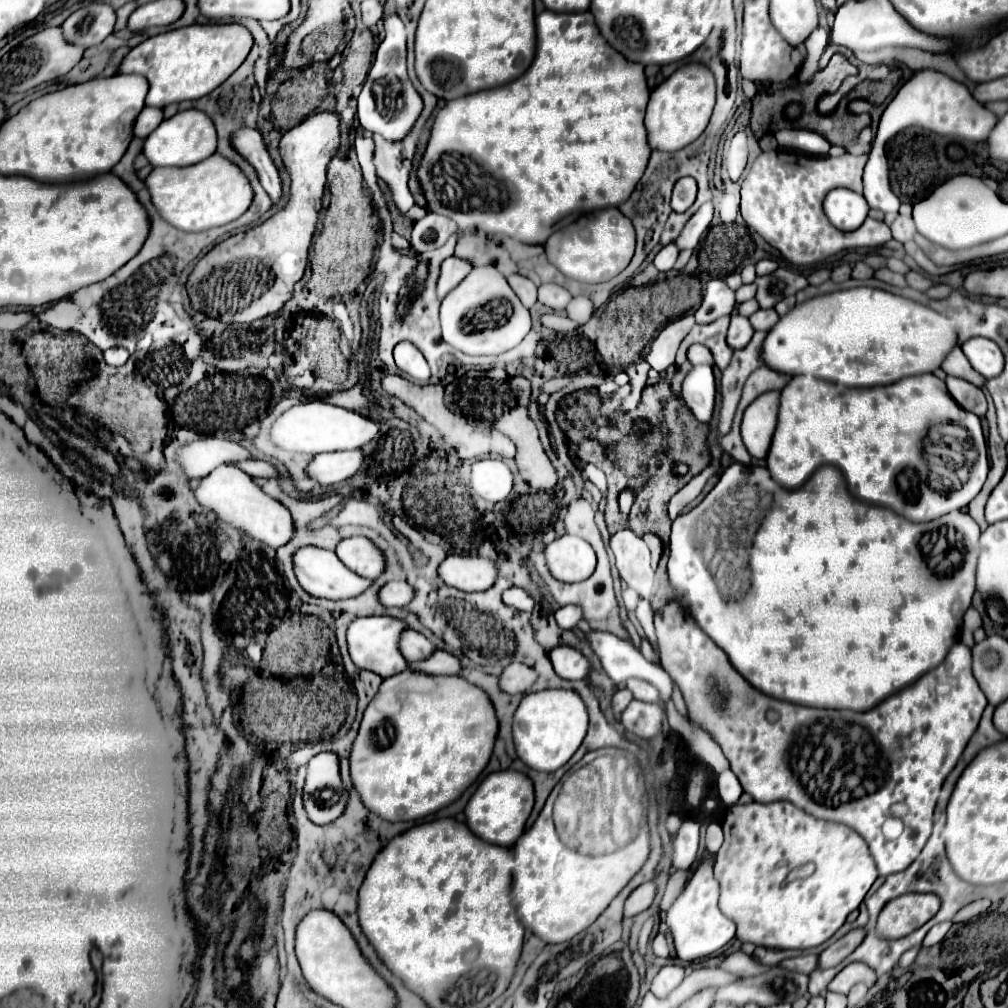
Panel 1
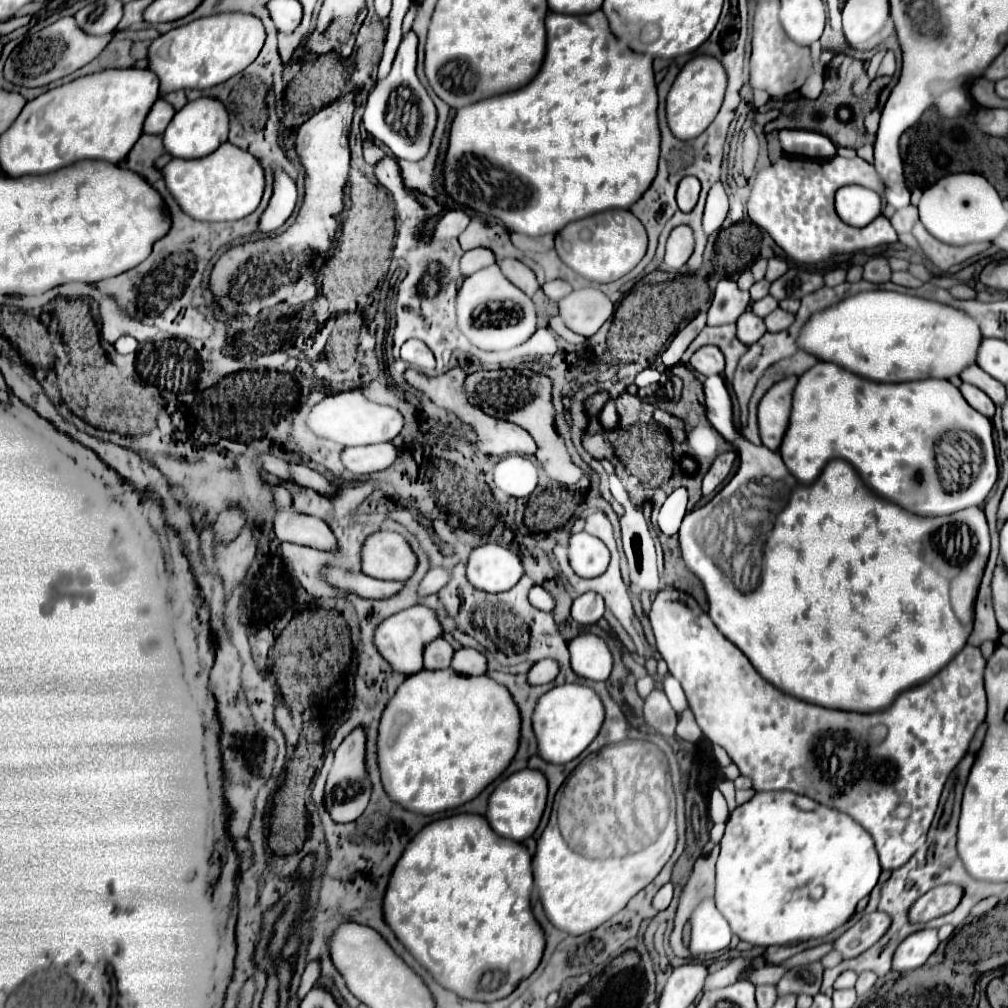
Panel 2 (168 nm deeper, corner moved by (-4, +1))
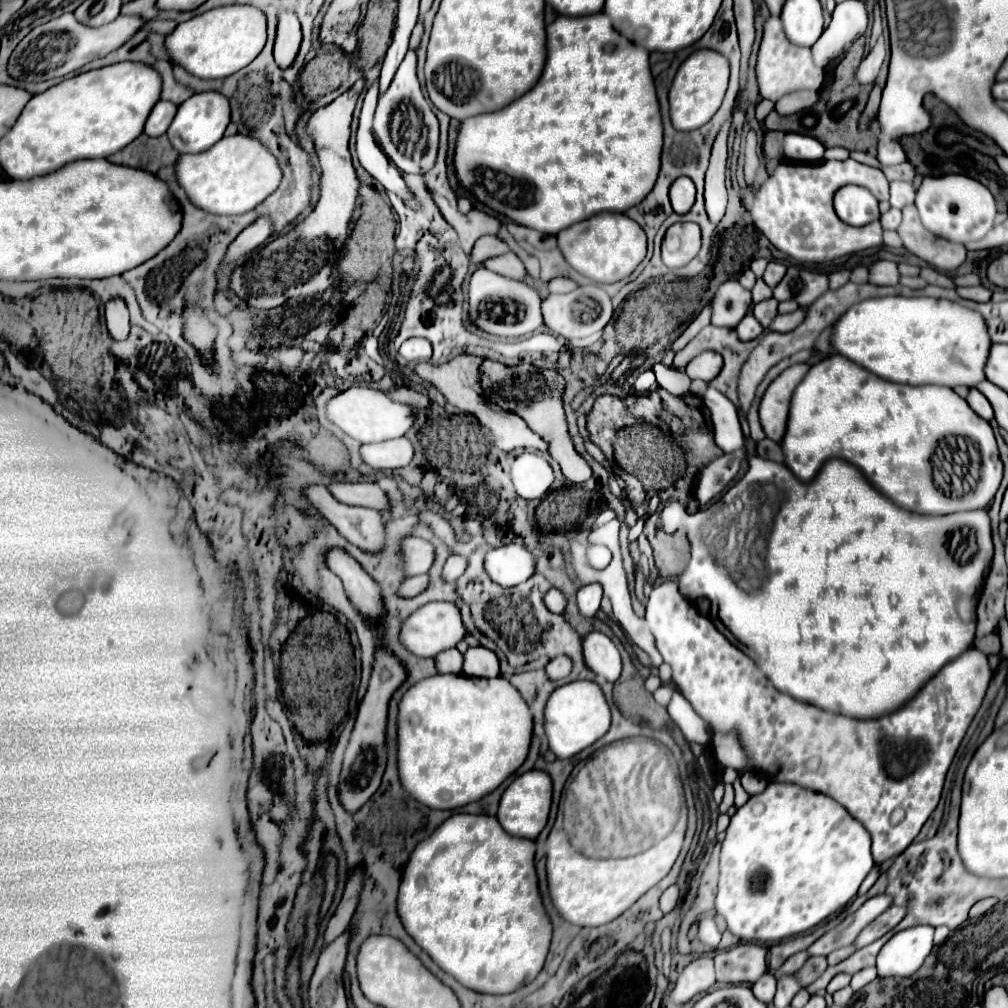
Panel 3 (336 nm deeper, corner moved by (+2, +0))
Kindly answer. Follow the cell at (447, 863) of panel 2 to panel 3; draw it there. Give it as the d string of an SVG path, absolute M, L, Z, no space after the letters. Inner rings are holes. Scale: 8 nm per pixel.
M456 813L412 851L398 889L398 917L424 953L466 989L476 993L512 993L542 969L552 925L542 907L534 869L534 841L508 835L496 817Z

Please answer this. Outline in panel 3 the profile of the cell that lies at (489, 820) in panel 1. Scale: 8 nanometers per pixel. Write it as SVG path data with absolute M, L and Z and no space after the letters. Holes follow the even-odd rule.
M528 771L522 773L520 777L516 777L506 791L500 797L498 803L498 823L504 827L506 833L514 835L514 837L524 837L524 839L536 839L538 833L544 829L546 821L548 821L548 811L550 811L550 803L552 803L552 781L550 775L544 771Z

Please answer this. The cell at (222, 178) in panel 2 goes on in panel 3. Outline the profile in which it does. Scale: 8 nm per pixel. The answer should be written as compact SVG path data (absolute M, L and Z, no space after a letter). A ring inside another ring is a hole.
M232 135L222 137L204 153L180 155L176 161L176 181L198 209L212 215L242 215L252 211L280 185L280 167L260 141Z

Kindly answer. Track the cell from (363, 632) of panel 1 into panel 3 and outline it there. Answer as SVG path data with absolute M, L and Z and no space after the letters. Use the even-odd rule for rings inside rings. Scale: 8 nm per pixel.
M426 603L408 615L400 627L400 643L416 657L434 657L438 651L448 647L456 647L456 643L464 637L464 625L460 619L460 611L454 603Z

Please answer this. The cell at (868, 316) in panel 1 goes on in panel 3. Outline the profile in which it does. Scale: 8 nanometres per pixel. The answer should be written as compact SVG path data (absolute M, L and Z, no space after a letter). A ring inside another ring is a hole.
M876 297L864 299L852 305L834 325L830 333L830 343L842 357L854 361L856 365L868 369L870 373L906 385L966 385L974 387L984 379L984 363L990 347L990 339L984 327L984 319L978 311L966 309L958 303L932 297Z

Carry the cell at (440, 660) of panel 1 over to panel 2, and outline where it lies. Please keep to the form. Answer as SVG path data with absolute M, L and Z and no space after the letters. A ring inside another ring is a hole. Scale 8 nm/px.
M460 648L456 654L454 654L454 660L452 660L452 668L458 672L458 674L466 674L466 676L480 676L480 674L486 674L488 670L488 662L486 662L486 656L474 648Z

